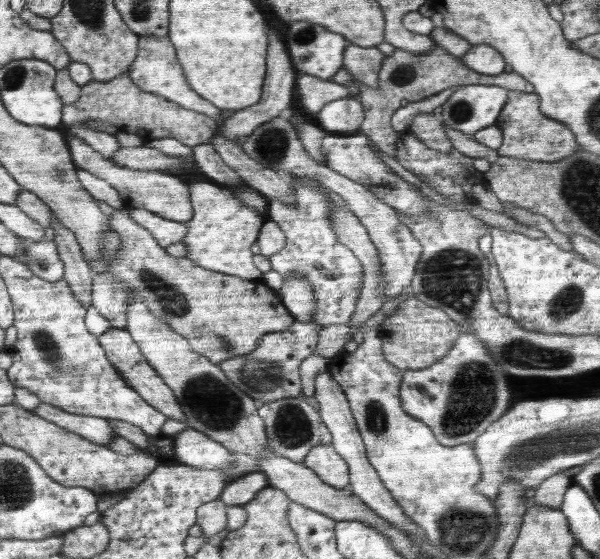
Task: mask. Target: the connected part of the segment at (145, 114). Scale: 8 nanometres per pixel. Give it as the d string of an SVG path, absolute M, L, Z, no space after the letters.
M127 74L110 81L92 80L83 85L77 102L64 106L63 117L63 123L67 126L94 121L101 125L117 127L127 133L141 135L145 142L169 137L189 147L209 143L210 136L214 135L219 126L214 118L181 108L171 100L141 90L133 84Z

